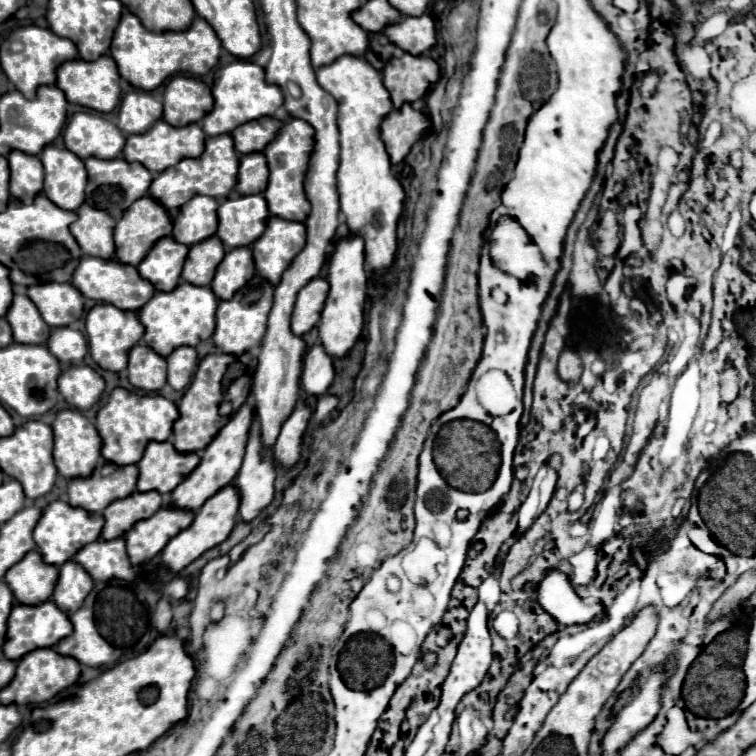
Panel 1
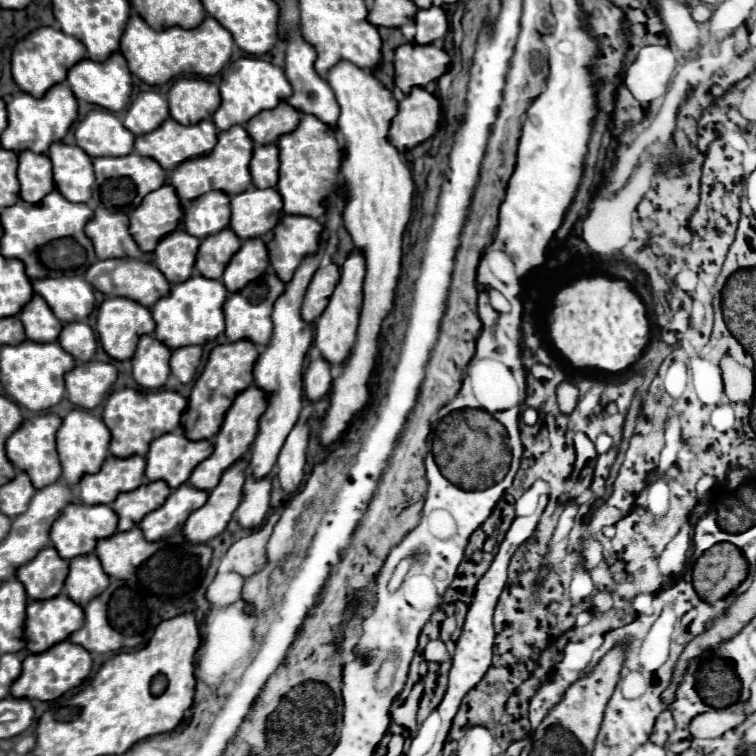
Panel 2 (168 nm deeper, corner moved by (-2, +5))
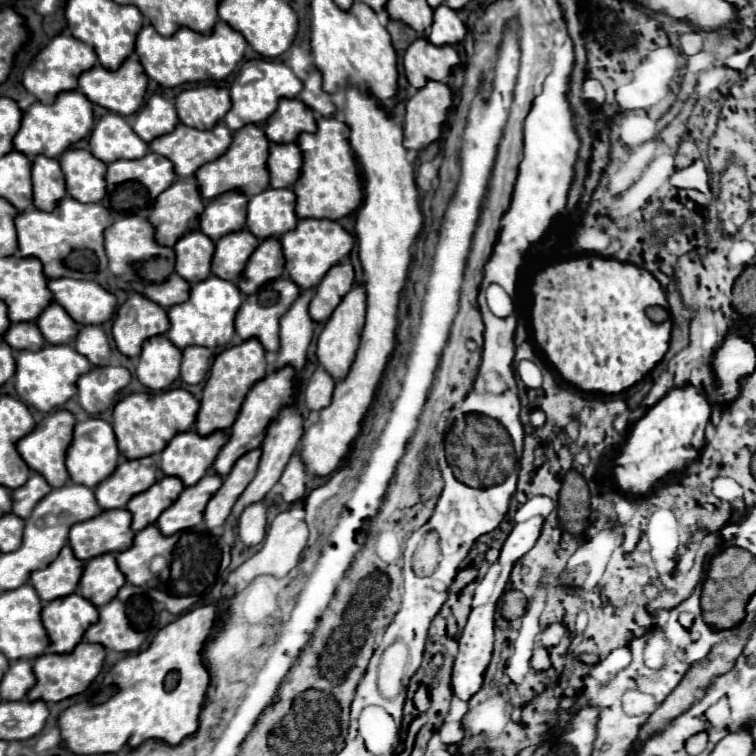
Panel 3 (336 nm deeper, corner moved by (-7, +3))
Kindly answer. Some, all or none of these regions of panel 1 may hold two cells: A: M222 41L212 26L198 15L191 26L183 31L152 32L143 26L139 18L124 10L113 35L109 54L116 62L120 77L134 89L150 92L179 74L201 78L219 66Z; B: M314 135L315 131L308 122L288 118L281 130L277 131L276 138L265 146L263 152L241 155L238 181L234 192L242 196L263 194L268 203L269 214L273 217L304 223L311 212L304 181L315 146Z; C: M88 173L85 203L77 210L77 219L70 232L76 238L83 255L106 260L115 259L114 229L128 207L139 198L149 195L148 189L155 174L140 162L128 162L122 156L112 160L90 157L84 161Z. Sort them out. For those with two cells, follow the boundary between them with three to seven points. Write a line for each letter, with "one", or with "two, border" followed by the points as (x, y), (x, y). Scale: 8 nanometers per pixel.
A: one
B: two, border (263, 152), (268, 169), (267, 185), (263, 193)
C: two, border (84, 203), (104, 209), (116, 221)

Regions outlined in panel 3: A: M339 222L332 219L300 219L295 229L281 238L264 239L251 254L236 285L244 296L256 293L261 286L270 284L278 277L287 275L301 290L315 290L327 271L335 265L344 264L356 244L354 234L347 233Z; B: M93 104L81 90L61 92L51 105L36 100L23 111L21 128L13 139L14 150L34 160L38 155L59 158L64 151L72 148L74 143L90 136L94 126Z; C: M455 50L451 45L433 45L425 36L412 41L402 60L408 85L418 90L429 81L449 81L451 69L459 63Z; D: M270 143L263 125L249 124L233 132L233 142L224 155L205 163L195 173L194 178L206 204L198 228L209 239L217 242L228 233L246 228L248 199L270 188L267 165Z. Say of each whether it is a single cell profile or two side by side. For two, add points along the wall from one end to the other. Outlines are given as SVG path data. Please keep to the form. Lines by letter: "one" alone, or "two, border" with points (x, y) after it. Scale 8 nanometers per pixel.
A: two, border (280, 238), (279, 241), (284, 258), (283, 271), (285, 274)
B: one
C: one
D: two, border (249, 197), (237, 190), (228, 190), (205, 201)

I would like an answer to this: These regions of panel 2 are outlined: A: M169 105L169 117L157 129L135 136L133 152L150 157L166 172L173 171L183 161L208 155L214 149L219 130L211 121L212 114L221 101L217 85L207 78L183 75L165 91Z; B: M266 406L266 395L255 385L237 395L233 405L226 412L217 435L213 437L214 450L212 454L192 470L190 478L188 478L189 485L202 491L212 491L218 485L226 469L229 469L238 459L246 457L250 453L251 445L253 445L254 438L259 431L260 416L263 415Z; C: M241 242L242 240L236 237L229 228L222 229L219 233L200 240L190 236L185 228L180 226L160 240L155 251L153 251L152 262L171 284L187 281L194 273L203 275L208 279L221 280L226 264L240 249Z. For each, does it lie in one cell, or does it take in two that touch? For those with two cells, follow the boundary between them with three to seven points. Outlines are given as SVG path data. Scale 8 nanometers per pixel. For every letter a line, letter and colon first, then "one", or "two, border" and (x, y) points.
A: two, border (169, 116), (181, 124), (193, 124), (203, 118), (210, 120)
B: one
C: two, border (201, 240), (194, 258), (194, 272)

